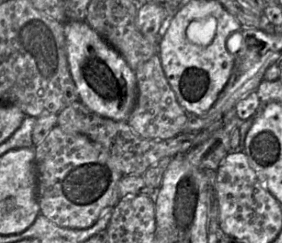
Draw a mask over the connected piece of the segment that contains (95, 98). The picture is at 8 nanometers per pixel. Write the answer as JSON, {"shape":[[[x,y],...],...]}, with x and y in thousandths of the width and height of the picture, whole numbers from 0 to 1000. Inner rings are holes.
{"shape":[[[248,86],[227,99],[241,267],[280,412],[365,481],[450,498],[486,407],[479,296],[440,235],[305,86]]]}

